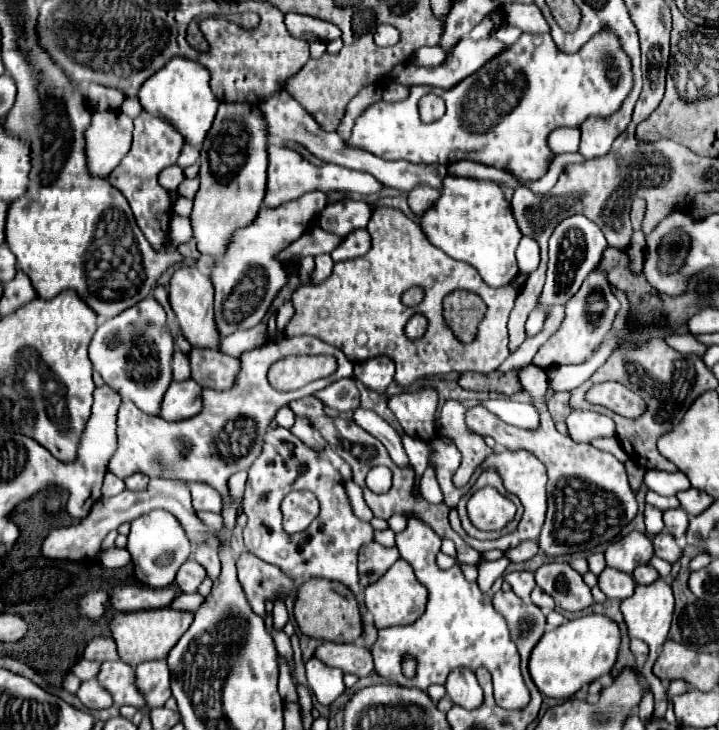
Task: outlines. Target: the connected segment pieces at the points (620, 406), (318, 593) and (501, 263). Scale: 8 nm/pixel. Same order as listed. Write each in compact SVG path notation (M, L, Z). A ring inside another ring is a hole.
M614 381L594 385L587 392L586 399L592 403L600 403L629 419L636 419L646 413L646 401L642 401L636 393L628 391L628 387Z
M310 579L300 585L300 593L294 603L294 617L304 635L320 641L354 643L362 635L362 617L354 593L346 589L344 583L330 579Z
M448 175L440 199L420 217L420 225L432 245L452 259L472 265L488 285L502 287L518 275L515 253L522 233L514 221L510 201L496 183Z

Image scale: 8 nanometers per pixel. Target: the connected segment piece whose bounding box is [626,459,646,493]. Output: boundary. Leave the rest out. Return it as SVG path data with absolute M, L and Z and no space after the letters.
M632 459L626 461L626 471L628 471L628 477L630 477L630 487L636 493L640 489L640 485L644 483L644 473L646 471L644 471L644 467L638 467Z

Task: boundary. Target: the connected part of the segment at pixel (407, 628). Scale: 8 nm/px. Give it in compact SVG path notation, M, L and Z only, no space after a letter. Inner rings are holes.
M408 517L408 527L402 533L396 533L400 557L414 567L416 577L422 581L422 585L426 585L430 595L426 613L416 623L378 629L378 639L370 649L376 673L394 681L396 685L418 687L426 691L434 683L444 685L448 673L456 667L468 667L472 671L486 667L493 679L494 699L498 707L506 711L526 707L526 703L530 703L530 691L520 673L520 655L510 641L506 621L494 611L490 595L482 593L476 583L464 579L460 567L442 571L436 565L440 543L440 537L428 525L414 517ZM404 655L416 659L414 677L402 675Z

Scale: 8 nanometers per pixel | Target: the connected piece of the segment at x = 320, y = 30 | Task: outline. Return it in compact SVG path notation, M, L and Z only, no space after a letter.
M298 13L286 15L286 27L294 37L308 39L308 41L332 41L340 37L340 29L334 23L308 15L298 15Z

